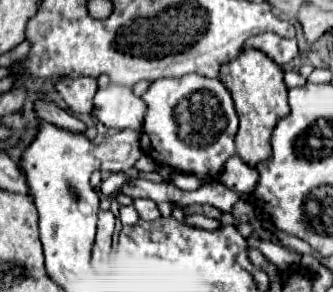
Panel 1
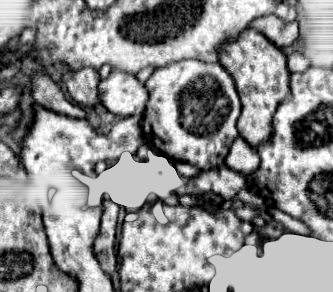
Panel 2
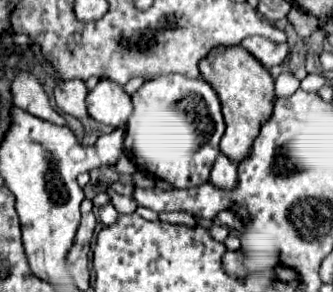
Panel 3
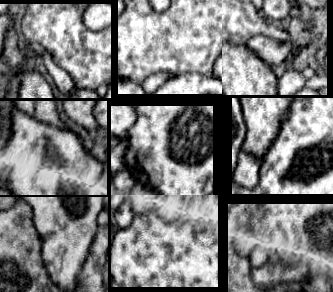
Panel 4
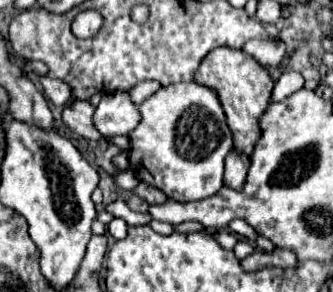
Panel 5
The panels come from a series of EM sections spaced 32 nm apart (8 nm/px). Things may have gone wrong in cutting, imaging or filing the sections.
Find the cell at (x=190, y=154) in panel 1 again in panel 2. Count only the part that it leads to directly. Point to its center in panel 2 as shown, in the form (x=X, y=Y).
(x=193, y=115)

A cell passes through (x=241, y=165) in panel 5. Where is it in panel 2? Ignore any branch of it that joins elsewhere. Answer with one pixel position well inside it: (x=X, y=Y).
(x=242, y=158)

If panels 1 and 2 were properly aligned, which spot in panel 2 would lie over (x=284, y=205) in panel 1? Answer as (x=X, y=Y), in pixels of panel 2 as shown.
(x=289, y=190)

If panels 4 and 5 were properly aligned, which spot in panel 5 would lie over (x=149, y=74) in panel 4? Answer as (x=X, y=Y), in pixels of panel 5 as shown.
(x=133, y=87)

